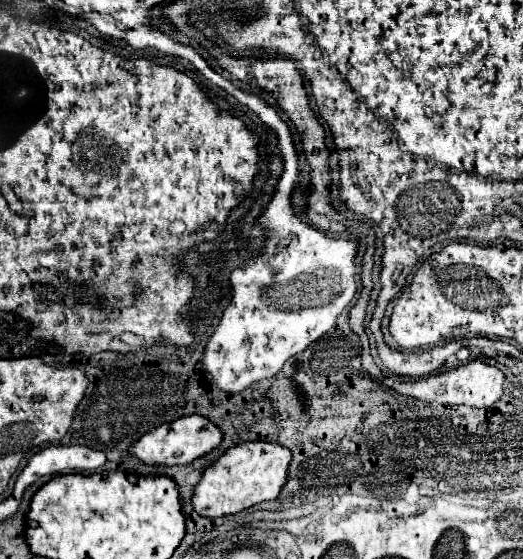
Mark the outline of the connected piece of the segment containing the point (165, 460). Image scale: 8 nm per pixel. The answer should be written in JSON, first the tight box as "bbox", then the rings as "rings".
{"bbox":[129,416,223,466],"rings":[[[185,416],[181,420],[163,424],[161,428],[155,428],[153,432],[145,434],[133,448],[129,450],[139,460],[143,460],[149,466],[175,466],[175,464],[189,464],[205,454],[209,454],[213,448],[217,448],[223,440],[223,432],[205,416]]]}

